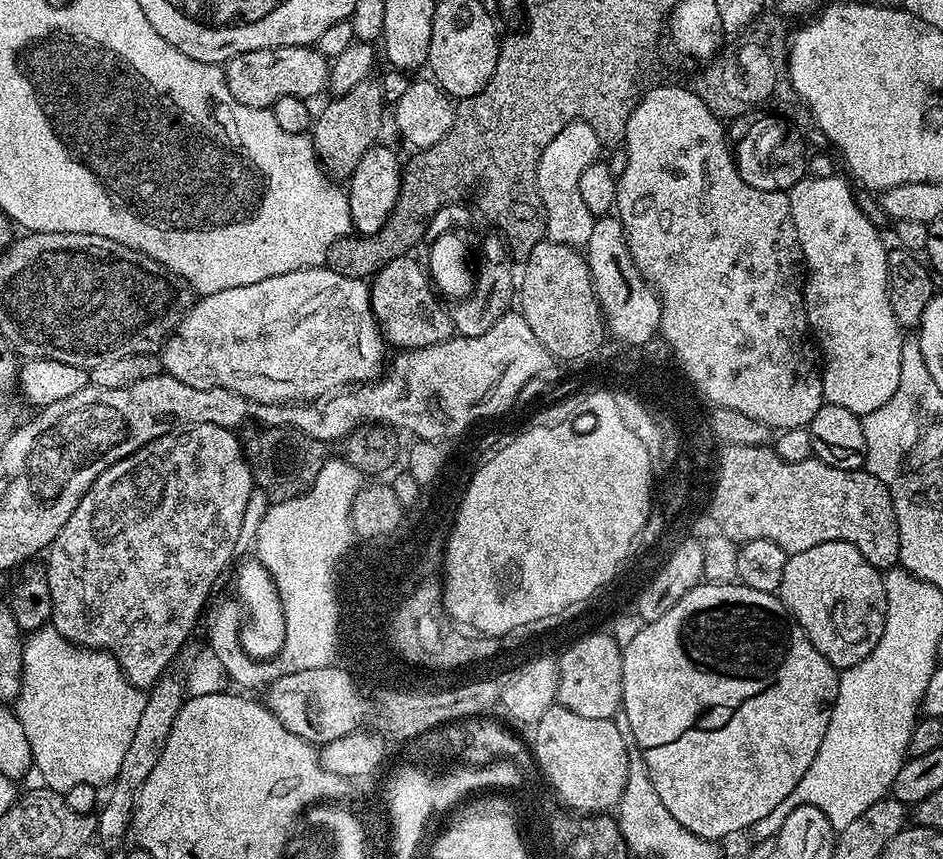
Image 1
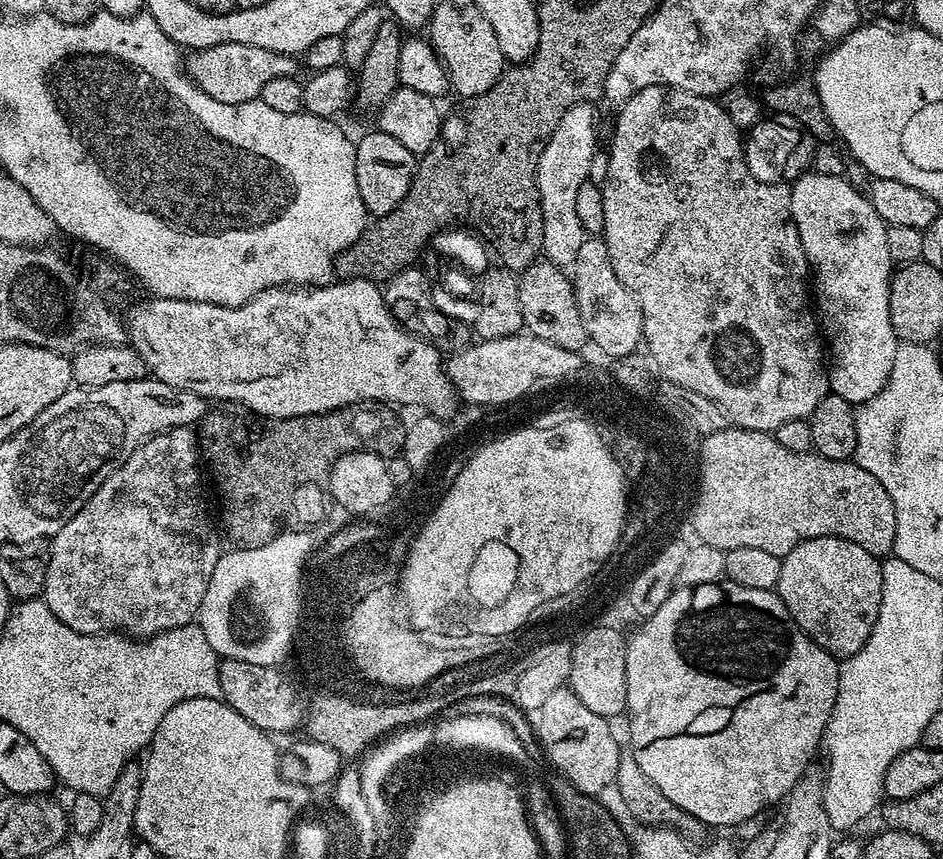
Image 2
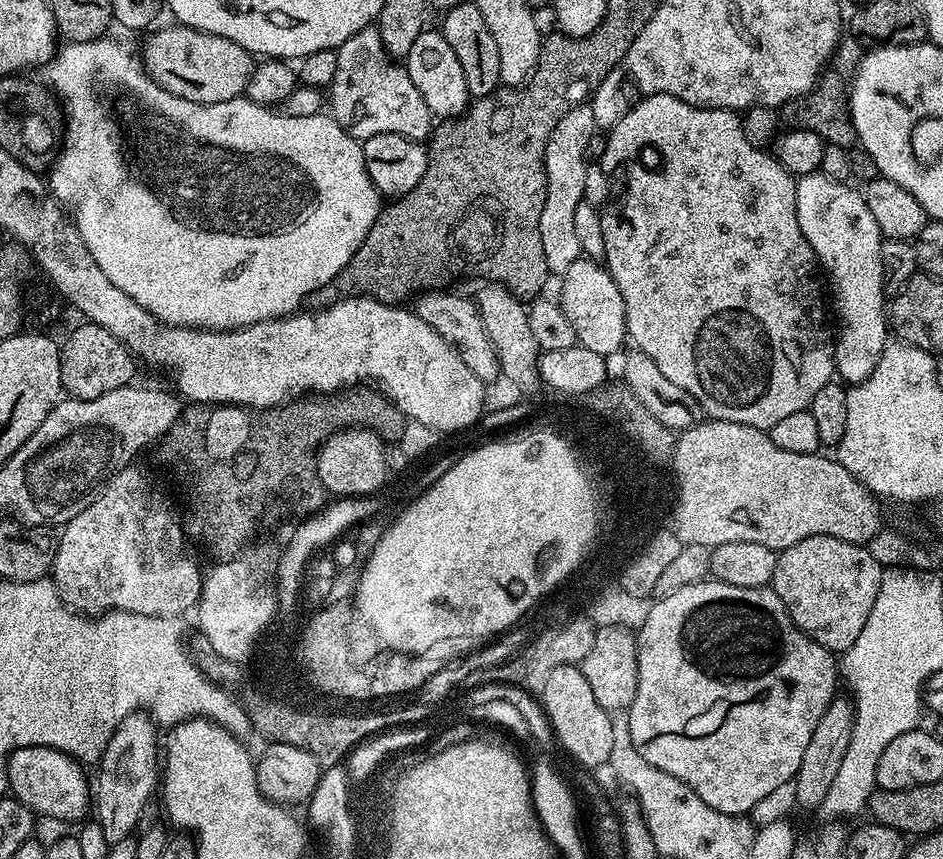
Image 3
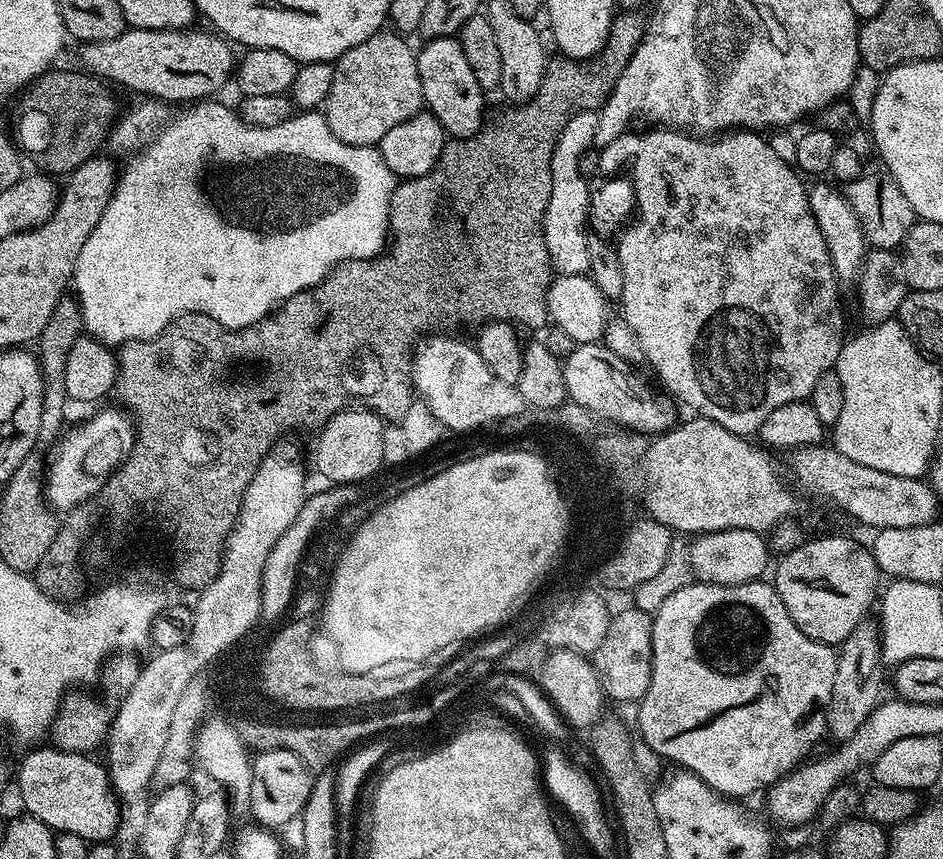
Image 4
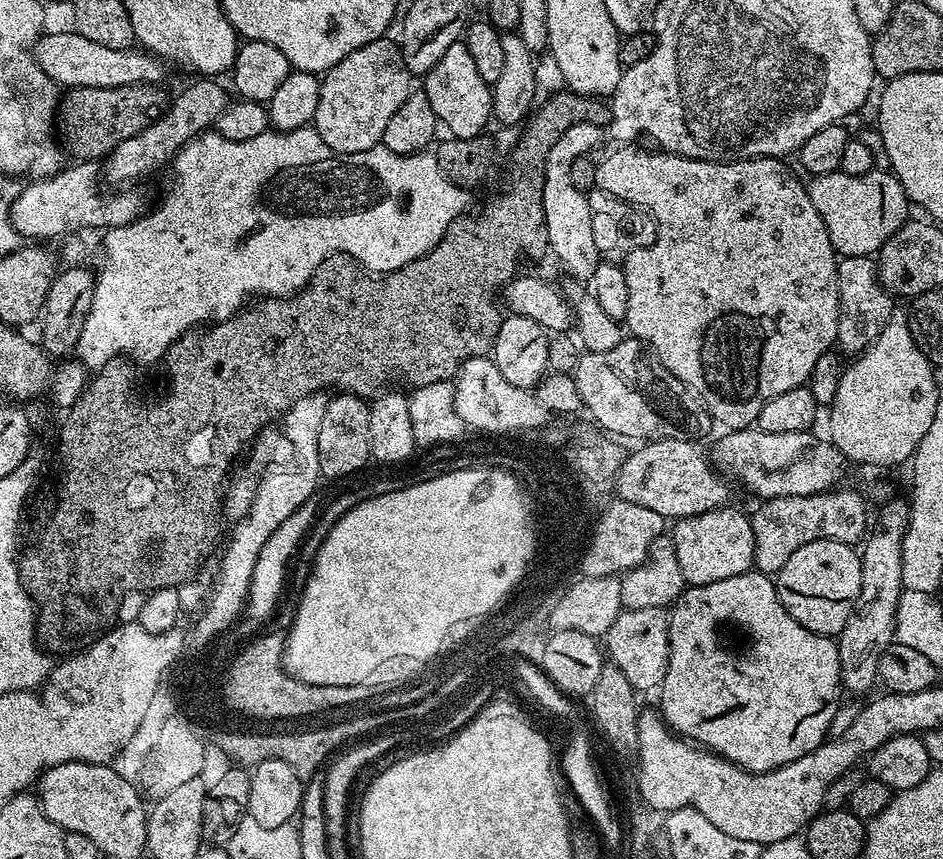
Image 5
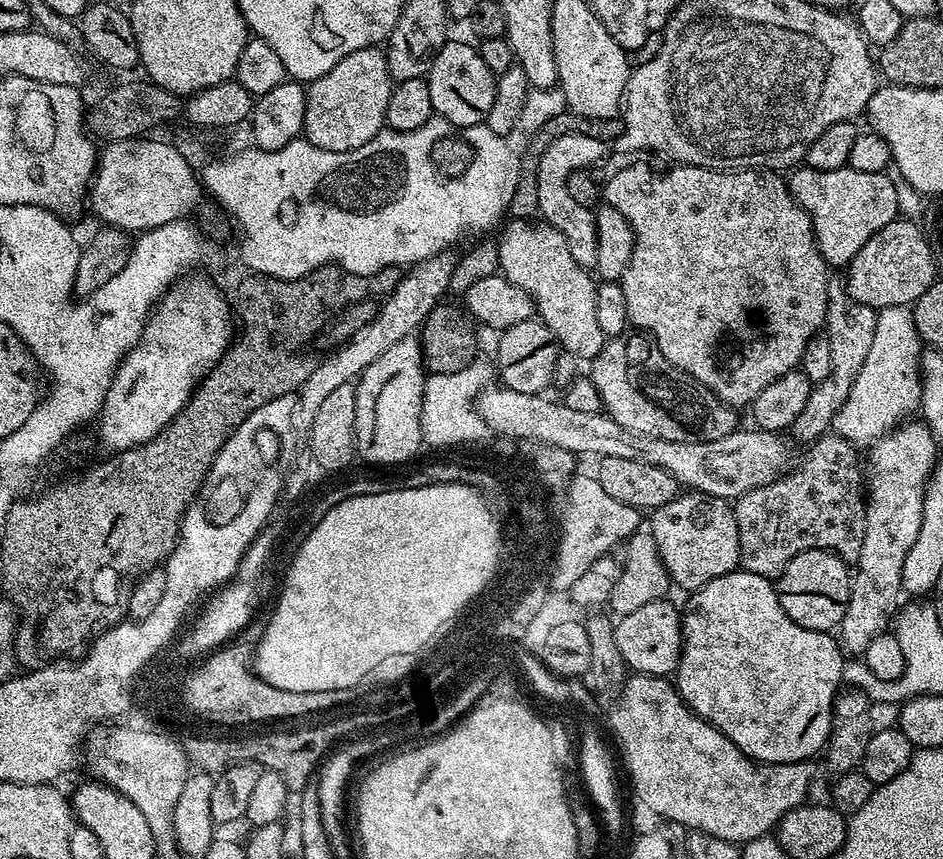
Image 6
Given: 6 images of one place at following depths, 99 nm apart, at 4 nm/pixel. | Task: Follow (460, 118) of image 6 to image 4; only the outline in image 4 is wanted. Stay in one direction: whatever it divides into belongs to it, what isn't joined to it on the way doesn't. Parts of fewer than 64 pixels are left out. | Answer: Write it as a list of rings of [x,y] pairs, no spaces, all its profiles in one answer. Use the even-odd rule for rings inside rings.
[[[439,36],[433,40],[425,39],[423,43],[416,52],[416,66],[427,111],[431,112],[449,137],[473,136],[486,123],[486,92],[478,86],[478,81],[470,71],[470,62],[466,62],[466,54],[462,51],[459,39],[456,36]]]

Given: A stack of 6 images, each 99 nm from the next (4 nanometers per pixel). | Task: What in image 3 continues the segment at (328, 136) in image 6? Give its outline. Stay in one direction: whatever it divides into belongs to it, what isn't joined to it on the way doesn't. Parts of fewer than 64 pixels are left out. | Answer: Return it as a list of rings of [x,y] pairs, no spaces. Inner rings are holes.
[[[369,26],[358,30],[351,38],[346,38],[340,48],[335,49],[338,58],[338,70],[334,70],[334,78],[330,85],[332,92],[331,115],[358,141],[366,141],[378,134],[402,134],[412,140],[427,141],[434,131],[434,117],[432,111],[422,102],[422,94],[418,94],[414,82],[410,82],[410,74],[407,67],[393,62],[386,49],[382,46],[380,29]]]

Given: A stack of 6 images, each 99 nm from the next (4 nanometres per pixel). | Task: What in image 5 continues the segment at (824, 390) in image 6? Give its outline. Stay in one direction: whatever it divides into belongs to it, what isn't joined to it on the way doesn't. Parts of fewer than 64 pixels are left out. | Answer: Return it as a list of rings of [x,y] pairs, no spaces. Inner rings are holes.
[[[840,256],[836,262],[836,288],[840,292],[840,313],[838,314],[839,351],[859,354],[865,352],[882,334],[882,326],[886,326],[894,311],[893,297],[874,275],[872,256]]]

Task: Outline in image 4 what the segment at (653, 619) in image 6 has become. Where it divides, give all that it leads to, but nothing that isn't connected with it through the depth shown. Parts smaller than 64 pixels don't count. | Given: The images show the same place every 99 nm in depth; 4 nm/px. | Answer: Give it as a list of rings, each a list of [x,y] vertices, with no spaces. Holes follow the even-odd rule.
[[[634,606],[627,607],[622,609],[617,616],[615,613],[609,619],[606,634],[600,639],[600,645],[590,656],[592,665],[596,667],[600,685],[604,687],[604,695],[609,701],[638,702],[650,686],[653,613],[643,612]]]

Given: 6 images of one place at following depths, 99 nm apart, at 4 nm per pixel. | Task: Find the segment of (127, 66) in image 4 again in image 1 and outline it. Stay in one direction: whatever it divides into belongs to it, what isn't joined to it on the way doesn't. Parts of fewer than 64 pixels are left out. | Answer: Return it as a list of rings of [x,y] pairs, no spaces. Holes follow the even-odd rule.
[[[278,46],[250,50],[234,57],[223,65],[226,86],[230,86],[230,94],[242,106],[255,108],[271,108],[278,98],[302,98],[311,101],[320,91],[328,87],[329,57],[324,56],[315,46]]]

